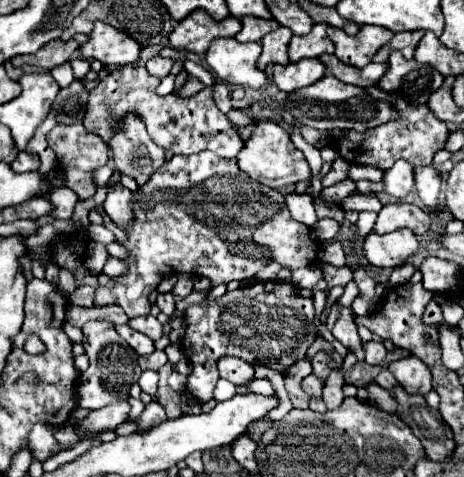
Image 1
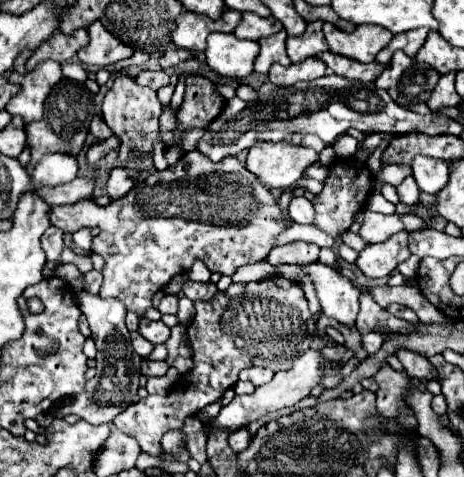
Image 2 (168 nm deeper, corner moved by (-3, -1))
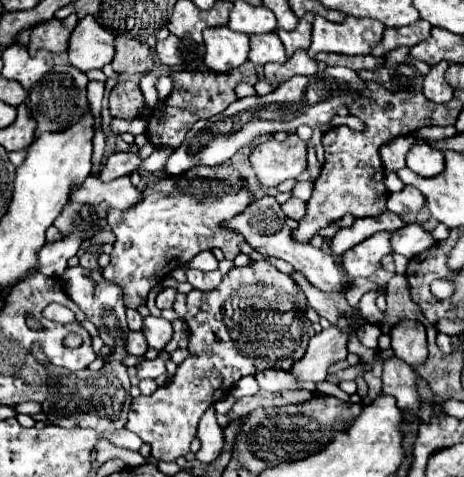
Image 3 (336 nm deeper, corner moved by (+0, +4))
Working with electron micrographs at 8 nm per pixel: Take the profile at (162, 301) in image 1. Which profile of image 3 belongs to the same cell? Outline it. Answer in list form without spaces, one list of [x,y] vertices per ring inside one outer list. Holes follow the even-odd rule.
[[[162,289],[156,297],[156,305],[158,309],[172,309],[174,299],[176,299],[176,289]]]

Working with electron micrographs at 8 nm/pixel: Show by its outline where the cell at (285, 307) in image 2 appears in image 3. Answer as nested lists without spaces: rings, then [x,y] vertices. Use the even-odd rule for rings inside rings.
[[[254,261],[248,267],[234,267],[224,275],[222,283],[214,291],[202,293],[192,289],[188,293],[188,315],[184,321],[190,331],[190,357],[178,365],[178,371],[170,383],[158,387],[148,397],[140,395],[132,399],[128,421],[124,425],[152,447],[152,457],[156,461],[176,461],[178,457],[184,457],[190,451],[192,439],[196,437],[198,421],[210,405],[222,399],[224,393],[244,375],[254,375],[256,371],[268,367],[288,371],[294,359],[306,353],[306,343],[314,335],[314,327],[306,317],[306,297],[300,285],[266,261]]]

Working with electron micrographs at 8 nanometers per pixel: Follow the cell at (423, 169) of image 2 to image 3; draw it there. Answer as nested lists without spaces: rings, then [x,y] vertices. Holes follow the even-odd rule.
[[[416,141],[406,157],[406,165],[420,177],[436,177],[444,171],[444,155],[442,151],[430,149],[428,143]]]

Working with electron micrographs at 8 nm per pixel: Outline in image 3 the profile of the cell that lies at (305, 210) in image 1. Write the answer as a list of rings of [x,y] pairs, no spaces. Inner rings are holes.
[[[290,197],[284,205],[282,205],[282,211],[286,217],[294,219],[294,221],[300,221],[304,215],[306,215],[306,203],[298,197]]]

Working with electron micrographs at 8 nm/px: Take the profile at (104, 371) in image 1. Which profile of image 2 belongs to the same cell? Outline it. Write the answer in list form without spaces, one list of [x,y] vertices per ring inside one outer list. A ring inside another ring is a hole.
[[[79,290],[75,294],[75,300],[81,312],[87,316],[93,332],[93,340],[97,344],[97,374],[87,382],[83,394],[75,396],[73,408],[57,408],[53,414],[55,416],[75,414],[81,420],[95,426],[107,424],[117,414],[121,414],[129,404],[133,404],[133,398],[137,396],[139,390],[141,356],[137,356],[133,346],[129,344],[131,336],[129,330],[125,328],[125,314],[127,314],[125,304],[121,304],[119,300],[103,300],[99,294],[89,294],[85,290]]]

